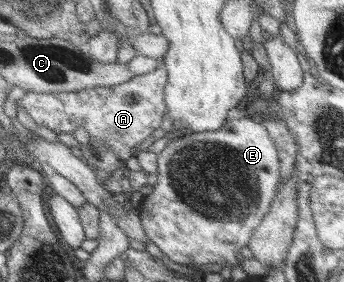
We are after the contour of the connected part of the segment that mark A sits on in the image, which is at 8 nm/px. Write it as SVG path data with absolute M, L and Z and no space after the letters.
M161 60L161 62L162 64L157 69L134 76L126 83L120 83L116 86L88 88L68 93L26 92L24 97L16 102L17 110L24 110L32 117L37 126L46 127L46 129L52 130L56 134L67 133L74 135L78 129L84 129L86 135L90 136L90 142L97 142L120 160L127 161L133 148L142 144L146 138L152 136L154 130L161 127L162 119L166 113L164 91L168 73L166 73L164 61Z

